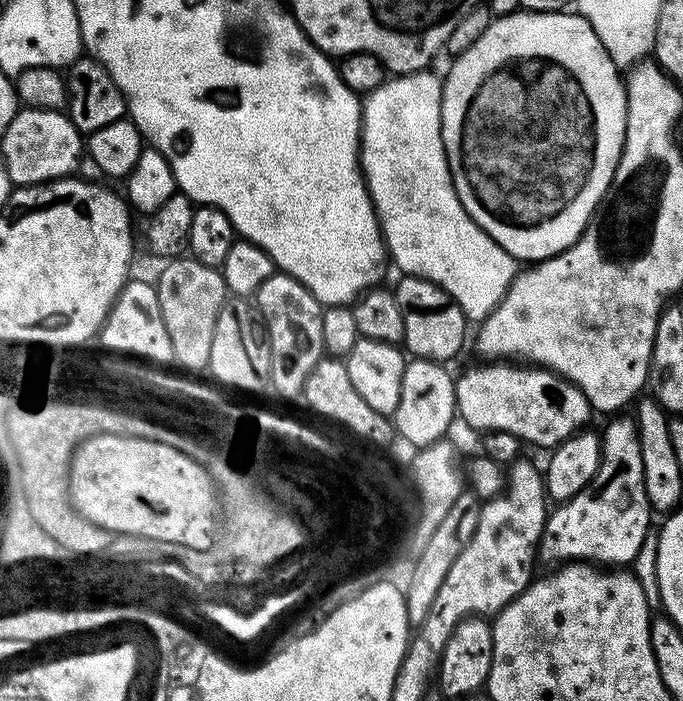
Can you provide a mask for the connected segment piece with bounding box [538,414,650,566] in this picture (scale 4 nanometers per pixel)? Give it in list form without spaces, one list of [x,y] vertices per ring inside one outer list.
[[[616,414],[605,426],[600,436],[600,465],[592,481],[574,498],[551,509],[544,524],[544,537],[540,540],[538,556],[555,562],[591,562],[597,566],[628,566],[640,552],[644,539],[648,536],[648,491],[644,488],[644,467],[640,435],[635,419],[631,415]]]

